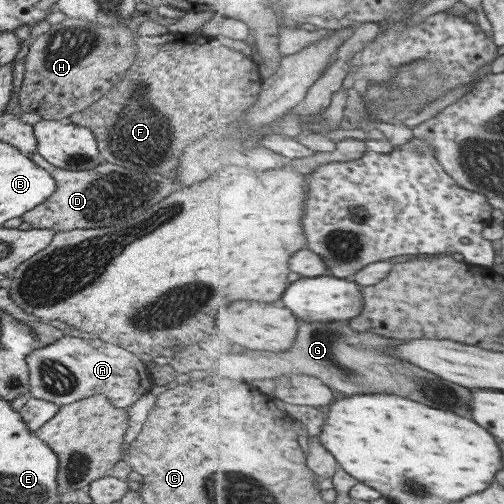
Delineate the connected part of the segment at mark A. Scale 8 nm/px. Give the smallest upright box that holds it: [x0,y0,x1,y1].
[24,335,153,408]

